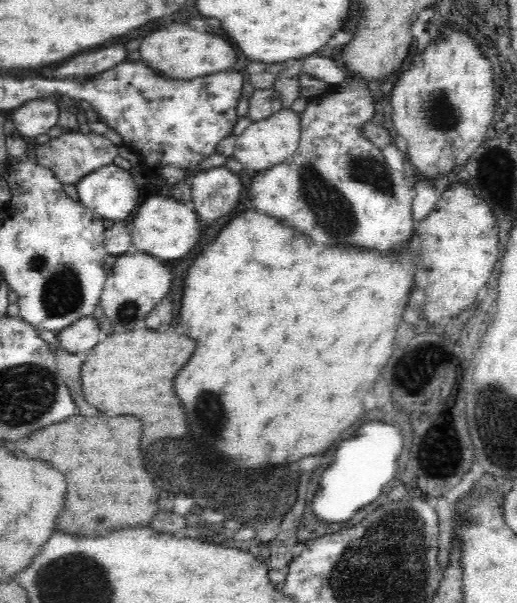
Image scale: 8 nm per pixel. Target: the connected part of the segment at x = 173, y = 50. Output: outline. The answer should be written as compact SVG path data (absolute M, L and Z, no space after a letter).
M173 23L169 27L163 27L161 31L155 31L153 35L145 37L141 43L141 60L147 63L151 70L158 76L169 79L193 79L201 75L211 75L233 69L237 63L237 51L221 37L211 33L199 33L183 23Z

